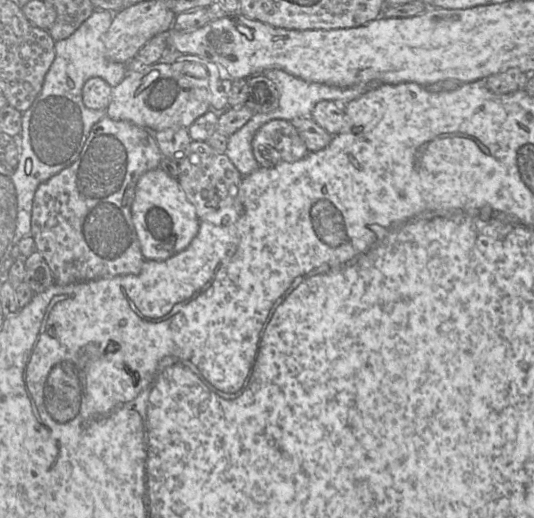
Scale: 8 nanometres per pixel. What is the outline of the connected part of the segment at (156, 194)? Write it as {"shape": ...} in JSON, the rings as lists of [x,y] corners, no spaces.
{"shape":[[[156,168],[144,173],[135,188],[132,222],[145,261],[163,261],[184,251],[196,237],[200,219],[177,179]]]}

